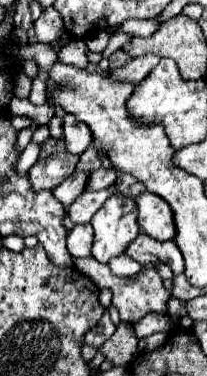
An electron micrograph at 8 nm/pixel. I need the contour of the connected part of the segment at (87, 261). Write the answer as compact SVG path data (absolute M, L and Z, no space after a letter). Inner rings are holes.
M93 257L77 259L75 261L75 267L83 275L89 275L89 279L93 279L99 289L111 289L111 293L113 293L113 305L117 307L121 321L134 324L150 312L166 314L169 293L167 293L167 289L163 285L161 275L157 273L157 269L145 269L145 271L137 273L135 277L115 277L109 271L107 265L97 263Z

